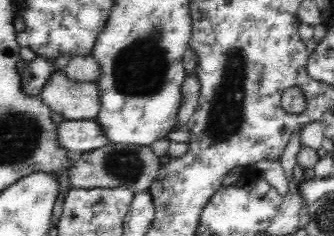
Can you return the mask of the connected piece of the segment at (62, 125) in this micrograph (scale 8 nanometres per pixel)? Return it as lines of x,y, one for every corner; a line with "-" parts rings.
62,120
58,125
59,141
75,155
100,149
108,144
96,120

